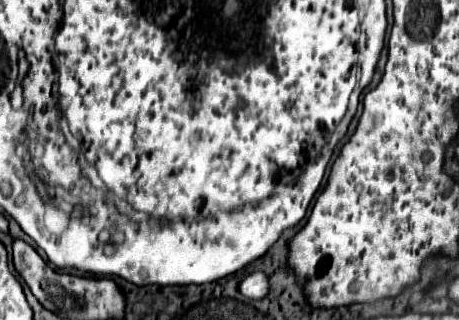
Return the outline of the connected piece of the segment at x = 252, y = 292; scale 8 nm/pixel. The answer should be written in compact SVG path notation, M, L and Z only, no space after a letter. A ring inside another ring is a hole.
M262 270L252 272L252 274L246 276L239 285L240 292L242 292L246 298L252 298L252 300L262 300L264 296L268 296L270 288L272 288L270 278L268 278L268 274L262 272Z

